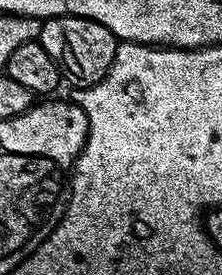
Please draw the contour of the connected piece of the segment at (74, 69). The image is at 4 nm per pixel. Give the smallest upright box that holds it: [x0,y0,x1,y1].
[39,16,119,88]

